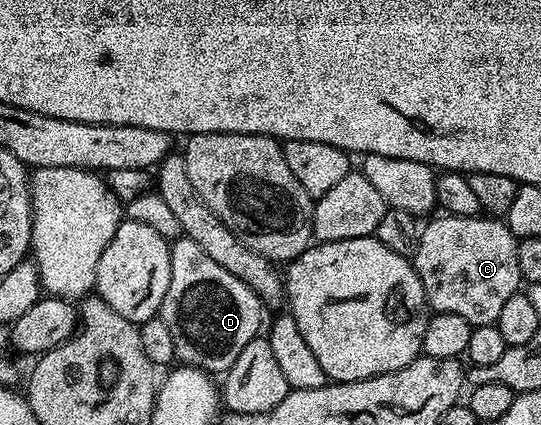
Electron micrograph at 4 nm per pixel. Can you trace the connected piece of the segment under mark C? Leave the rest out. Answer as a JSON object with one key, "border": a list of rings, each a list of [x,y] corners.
{"border":[[[440,214],[420,230],[414,257],[416,273],[424,287],[424,297],[433,313],[445,312],[466,318],[473,326],[495,324],[506,298],[521,291],[517,237],[500,218]]]}

